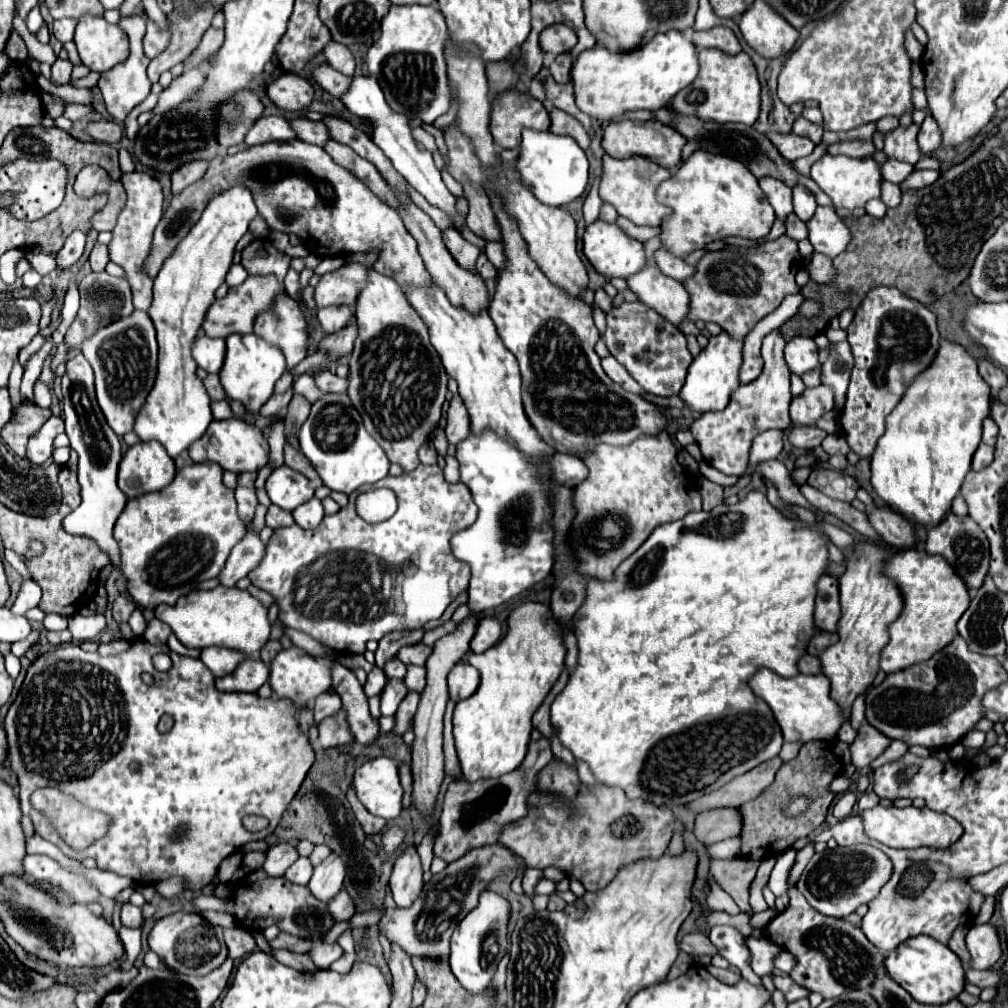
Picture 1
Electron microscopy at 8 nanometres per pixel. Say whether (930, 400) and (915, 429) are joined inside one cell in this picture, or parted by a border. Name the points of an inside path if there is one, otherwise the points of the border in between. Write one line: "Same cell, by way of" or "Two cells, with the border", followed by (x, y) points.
Same cell, by way of (915, 425)

